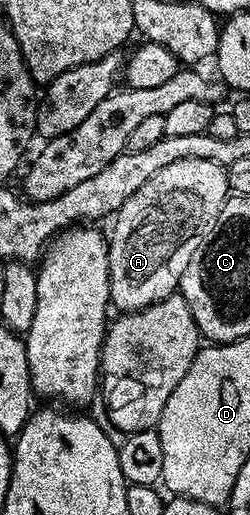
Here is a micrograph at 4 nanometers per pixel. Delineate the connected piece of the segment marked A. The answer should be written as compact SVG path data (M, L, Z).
M178 159L178 163L170 163L170 167L162 167L162 171L158 171L158 175L150 175L150 179L146 179L146 183L142 183L142 187L138 187L138 191L134 191L134 195L130 195L130 199L126 199L126 203L123 207L114 214L116 226L112 229L112 237L110 233L110 244L108 247L111 304L115 306L115 308L117 305L117 310L125 313L134 313L138 309L149 309L154 303L158 303L162 299L166 299L172 293L177 292L180 288L182 271L186 271L186 267L189 266L190 259L194 256L197 242L211 233L214 223L218 219L218 211L222 211L222 207L229 196L227 168L218 163L214 163L210 159Z

